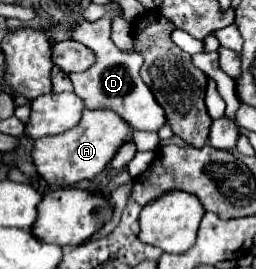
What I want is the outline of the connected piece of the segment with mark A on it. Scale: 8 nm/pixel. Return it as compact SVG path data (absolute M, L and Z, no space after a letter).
M90 111L82 113L82 121L56 137L46 137L44 141L34 141L32 161L38 175L48 185L72 187L78 181L90 181L102 173L108 161L114 157L116 149L128 141L132 129L114 111Z

